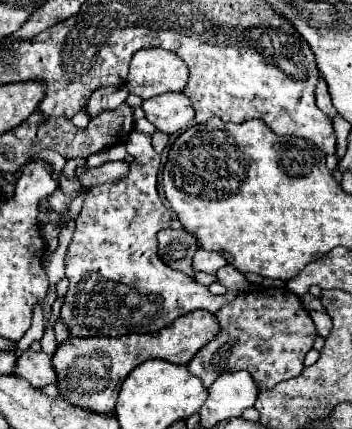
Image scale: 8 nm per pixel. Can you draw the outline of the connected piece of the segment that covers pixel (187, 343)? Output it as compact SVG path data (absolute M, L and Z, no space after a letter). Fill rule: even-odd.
M197 309L179 317L173 325L149 335L125 335L117 339L67 339L57 347L51 359L57 373L59 395L85 411L113 413L119 389L137 365L149 359L165 359L177 365L187 365L189 359L217 335L217 331L217 317L205 309Z

